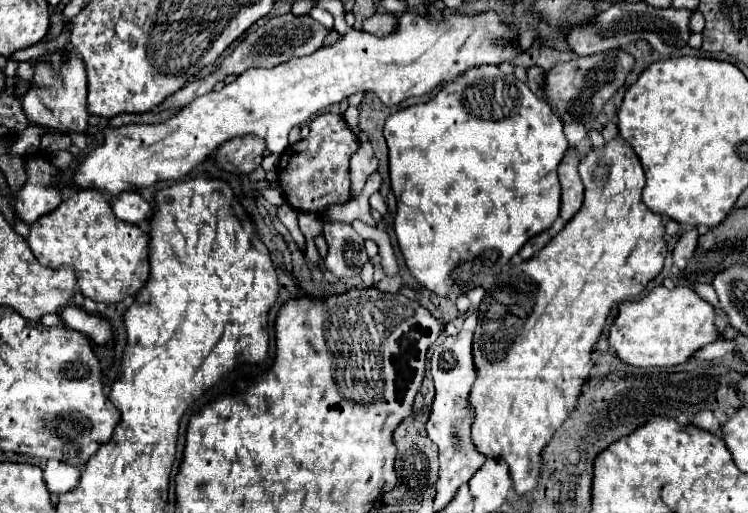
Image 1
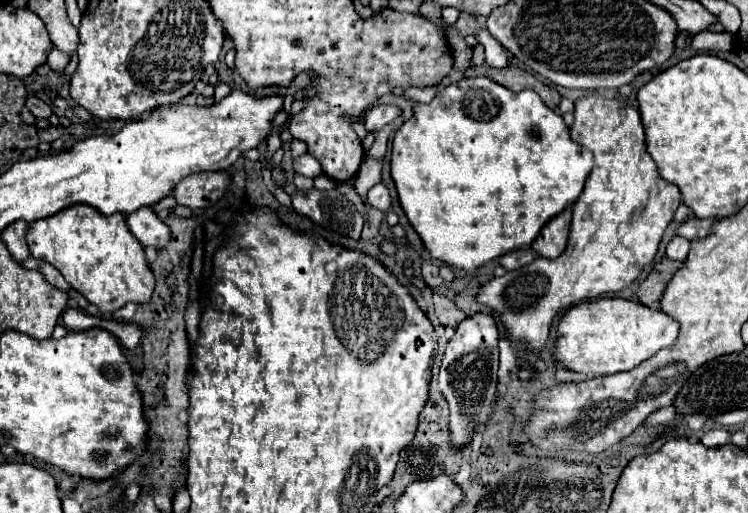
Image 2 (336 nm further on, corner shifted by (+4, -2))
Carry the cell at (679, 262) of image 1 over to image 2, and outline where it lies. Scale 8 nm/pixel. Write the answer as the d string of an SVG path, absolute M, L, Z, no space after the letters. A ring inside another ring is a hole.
M676 235L676 237L668 243L668 247L666 247L666 255L668 255L670 259L674 259L674 261L684 261L686 255L688 255L688 249L690 249L690 241Z

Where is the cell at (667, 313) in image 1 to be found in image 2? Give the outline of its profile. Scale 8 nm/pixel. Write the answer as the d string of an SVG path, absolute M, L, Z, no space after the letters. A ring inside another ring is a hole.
M602 297L574 305L558 325L556 361L576 373L612 375L630 371L650 359L660 349L672 347L678 339L680 323L656 307L622 297Z

